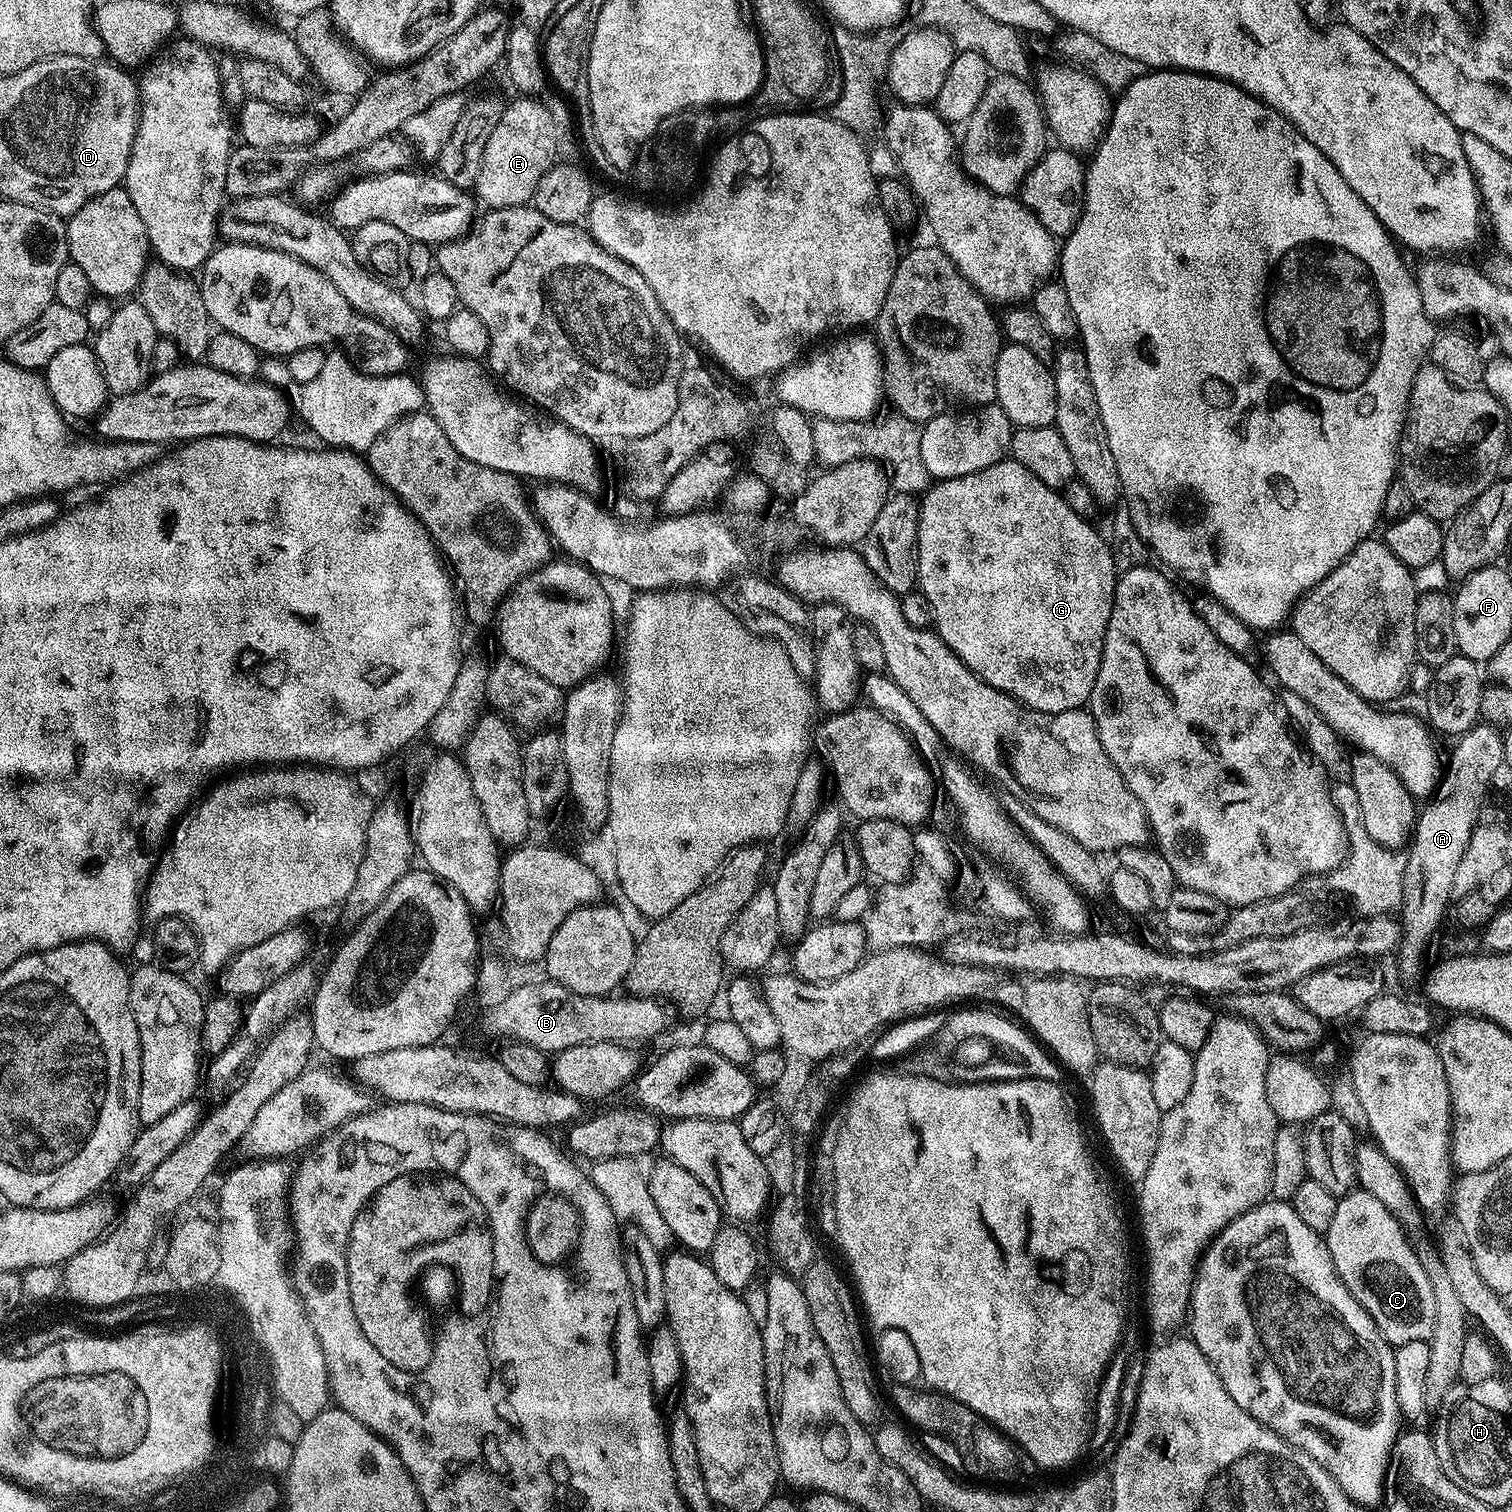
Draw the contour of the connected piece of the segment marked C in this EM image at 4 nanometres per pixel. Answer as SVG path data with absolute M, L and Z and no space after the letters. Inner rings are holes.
M1359 1190L1339 1197L1326 1239L1332 1264L1346 1290L1350 1290L1352 1297L1374 1318L1389 1344L1427 1342L1431 1338L1434 1293L1430 1291L1426 1270L1422 1270L1400 1223L1378 1198Z

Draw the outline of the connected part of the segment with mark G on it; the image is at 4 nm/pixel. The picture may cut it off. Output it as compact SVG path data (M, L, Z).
M1005 458L999 460L994 466L986 466L986 470L978 470L974 474L966 474L962 478L950 478L933 483L929 490L923 493L922 499L919 501L920 517L918 518L918 550L916 551L916 575L918 577L919 591L926 594L926 598L930 598L930 606L934 606L934 631L946 646L950 646L952 653L960 659L964 665L970 669L978 678L982 678L990 686L994 686L998 690L1002 690L1008 696L1013 696L1020 704L1024 704L1027 708L1033 708L1039 712L1049 712L1050 714L1058 714L1066 710L1074 710L1075 708L1084 708L1091 701L1092 691L1094 690L1094 678L1098 678L1098 666L1102 662L1102 646L1106 638L1106 626L1110 622L1110 610L1114 606L1114 590L1118 579L1118 560L1114 555L1113 549L1110 547L1109 541L1104 540L1091 528L1089 521L1083 516L1074 514L1074 510L1070 510L1070 506L1066 506L1063 495L1057 489L1046 486L1046 482L1042 482L1042 478L1034 478L1034 474L1030 474L1030 470L1026 470L1026 466L1022 466L1017 460Z

